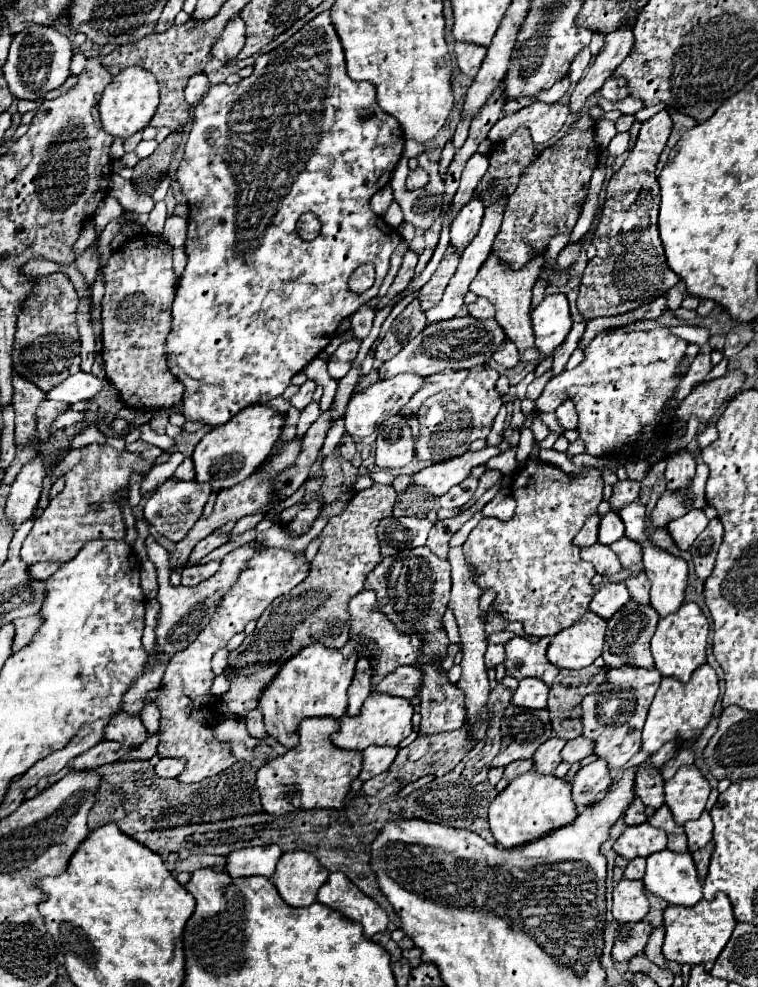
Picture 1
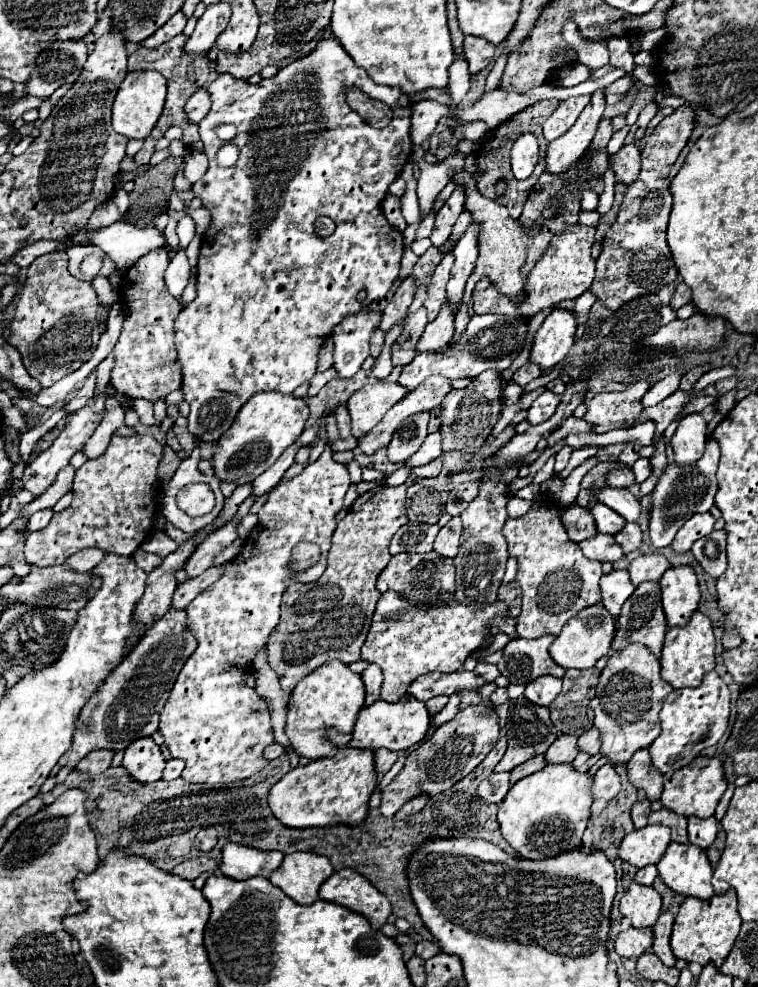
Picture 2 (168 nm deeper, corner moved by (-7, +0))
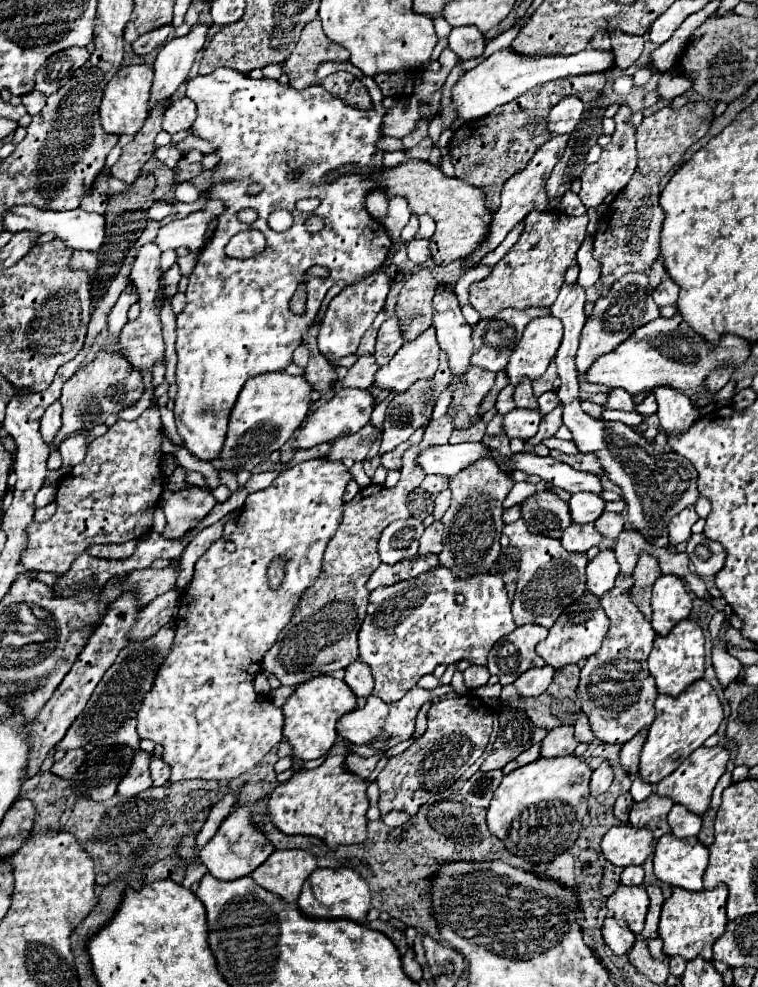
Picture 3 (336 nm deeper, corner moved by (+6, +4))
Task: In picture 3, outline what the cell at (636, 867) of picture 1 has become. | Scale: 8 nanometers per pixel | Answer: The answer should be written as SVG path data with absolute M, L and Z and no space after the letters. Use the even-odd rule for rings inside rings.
M627 866L621 874L621 882L625 886L641 886L643 882L643 868L641 866Z

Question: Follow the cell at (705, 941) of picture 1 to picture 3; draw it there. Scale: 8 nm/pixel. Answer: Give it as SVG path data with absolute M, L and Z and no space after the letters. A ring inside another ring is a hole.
M717 886L713 890L701 892L673 888L673 894L663 904L659 922L659 938L663 940L663 954L669 958L683 956L685 960L693 960L701 956L705 960L711 960L711 946L727 926L725 902L727 902L727 886Z

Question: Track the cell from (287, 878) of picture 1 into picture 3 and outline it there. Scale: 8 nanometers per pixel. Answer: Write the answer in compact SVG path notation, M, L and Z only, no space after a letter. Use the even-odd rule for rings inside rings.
M275 850L251 878L287 902L297 902L303 882L315 868L317 860L305 850Z

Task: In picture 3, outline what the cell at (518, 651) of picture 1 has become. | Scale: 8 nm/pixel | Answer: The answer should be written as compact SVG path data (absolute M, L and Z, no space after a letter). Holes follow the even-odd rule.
M537 624L519 626L511 634L503 636L493 648L487 658L489 674L499 676L499 684L513 684L519 674L527 672L535 666L547 666L545 660L535 652L539 640L547 636L547 628Z

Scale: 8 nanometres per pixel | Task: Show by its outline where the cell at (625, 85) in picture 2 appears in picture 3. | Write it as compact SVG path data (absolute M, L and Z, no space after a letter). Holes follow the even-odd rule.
M601 72L595 74L583 74L583 76L573 76L573 78L563 78L555 82L547 82L543 86L537 86L535 90L529 90L527 94L515 98L515 102L507 102L499 106L499 110L493 110L487 114L487 118L477 118L471 122L465 122L461 128L455 130L453 140L449 142L449 154L453 156L453 166L455 166L455 176L465 180L471 186L481 188L487 194L487 208L495 212L499 208L499 194L503 184L523 170L527 162L531 160L533 152L551 138L551 132L547 130L543 118L547 116L547 110L557 104L563 96L575 94L583 102L593 102L603 86L605 86L605 76ZM509 140L517 140L517 144L509 150L507 144Z

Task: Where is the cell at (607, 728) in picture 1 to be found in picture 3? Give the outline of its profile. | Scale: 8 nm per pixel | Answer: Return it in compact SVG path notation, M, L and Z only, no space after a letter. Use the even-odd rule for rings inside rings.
M619 574L613 590L601 598L601 606L611 620L611 626L603 638L599 652L587 658L579 680L579 700L583 712L589 718L595 738L605 744L625 744L639 730L649 728L655 720L655 698L657 686L647 670L647 656L653 648L655 630L647 618L637 610L637 606L627 598L633 578Z

